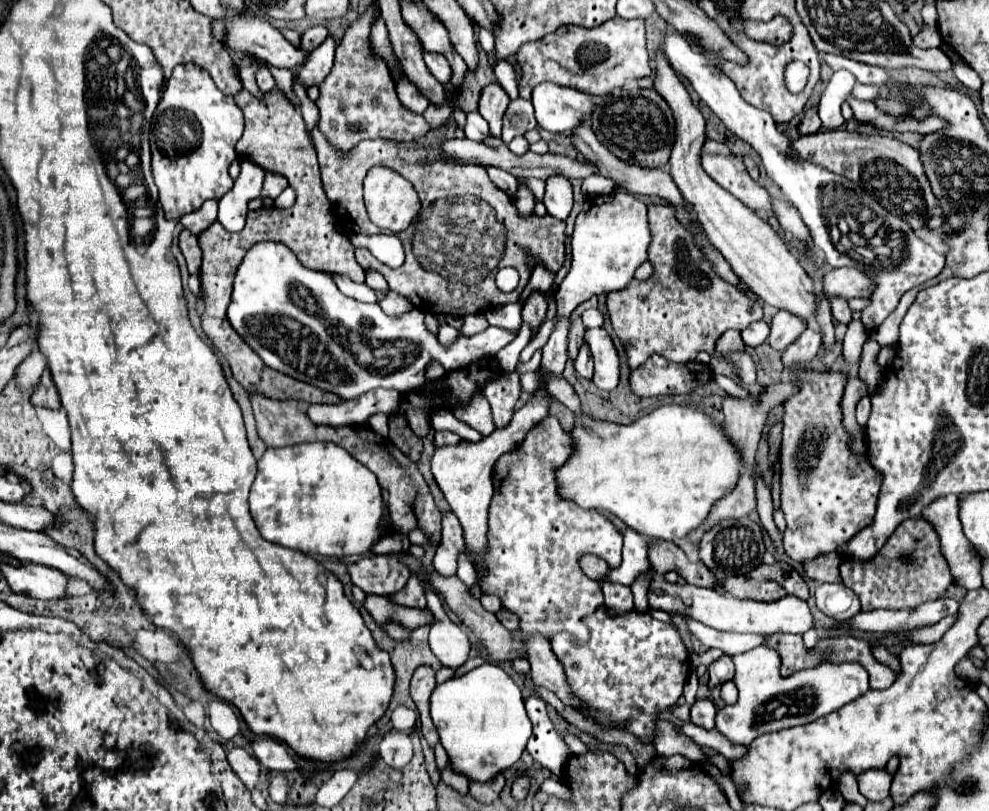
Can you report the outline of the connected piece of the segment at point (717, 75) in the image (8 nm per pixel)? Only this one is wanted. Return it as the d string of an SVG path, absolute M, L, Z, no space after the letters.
M667 34L663 38L663 52L667 52L667 60L671 62L671 66L693 84L699 98L723 120L723 124L735 136L749 142L757 150L769 178L783 190L787 200L799 210L803 222L811 230L815 246L825 254L827 264L833 266L833 268L839 268L839 266L859 268L859 262L855 262L847 254L841 254L841 252L835 250L835 246L831 244L829 226L827 226L825 218L821 216L821 188L823 188L823 184L835 183L835 180L839 177L829 170L823 170L821 166L817 166L813 162L807 162L807 160L799 158L797 150L791 146L791 140L783 132L777 130L777 124L771 118L771 114L747 104L741 98L739 90L735 88L733 80L727 78L723 74L723 70L719 70L719 66L713 60L705 58L705 54L699 54L695 48L691 48L691 44L685 38L679 38L679 34Z

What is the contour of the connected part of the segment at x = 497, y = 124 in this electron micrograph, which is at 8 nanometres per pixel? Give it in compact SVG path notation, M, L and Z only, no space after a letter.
M497 82L483 88L481 100L479 100L479 114L489 122L491 136L495 138L501 138L503 114L507 110L507 104L509 104L509 96Z

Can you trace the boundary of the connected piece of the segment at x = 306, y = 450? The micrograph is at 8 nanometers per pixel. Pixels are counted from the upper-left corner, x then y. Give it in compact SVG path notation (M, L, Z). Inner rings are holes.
M311 442L287 448L269 448L257 462L257 478L249 496L251 516L257 530L267 542L321 556L353 556L369 552L381 538L383 498L377 478L361 462L357 462L345 448L331 442Z

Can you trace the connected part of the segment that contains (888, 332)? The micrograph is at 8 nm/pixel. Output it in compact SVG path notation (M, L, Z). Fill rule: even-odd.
M911 288L911 290L907 290L907 292L903 294L899 306L895 308L895 312L891 312L891 314L887 316L887 320L879 326L879 330L873 330L871 338L877 340L879 346L893 346L893 344L897 344L897 340L899 340L899 324L901 324L903 316L907 314L909 306L913 304L915 296L919 294L919 290L921 290L921 288Z

